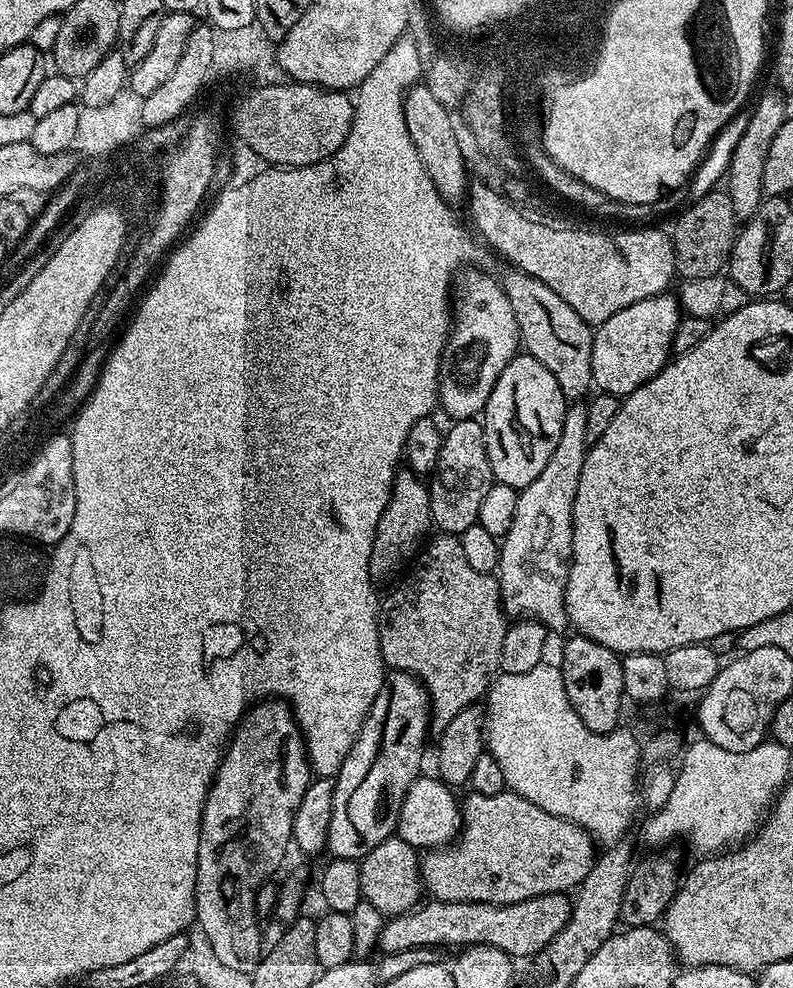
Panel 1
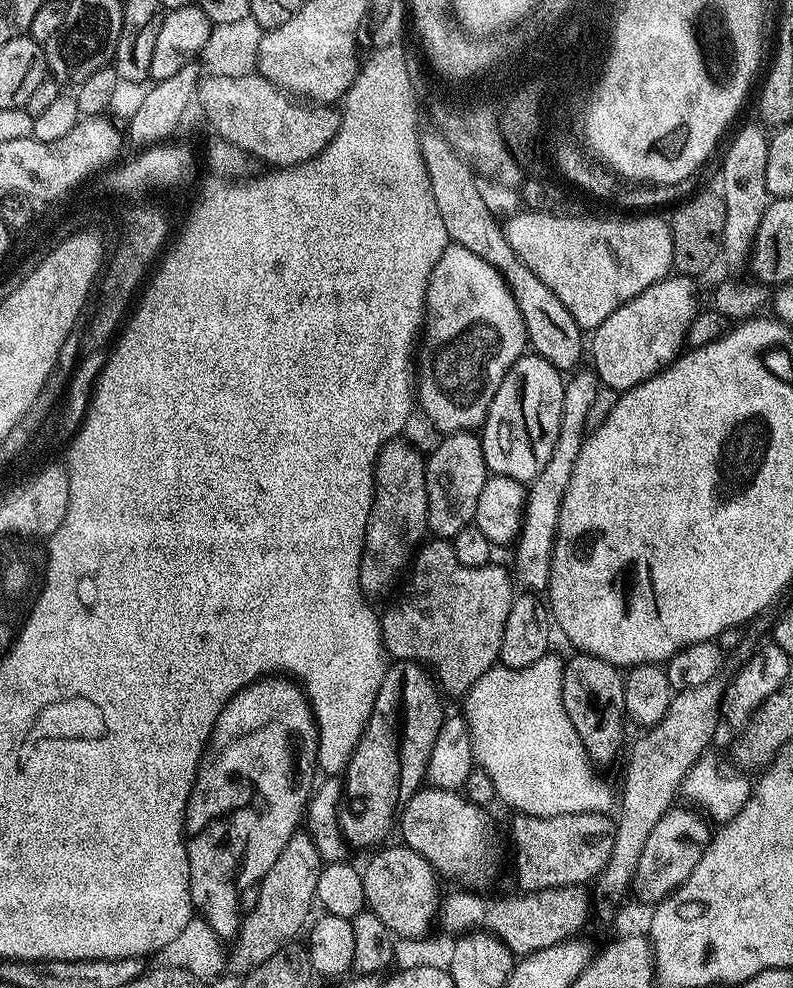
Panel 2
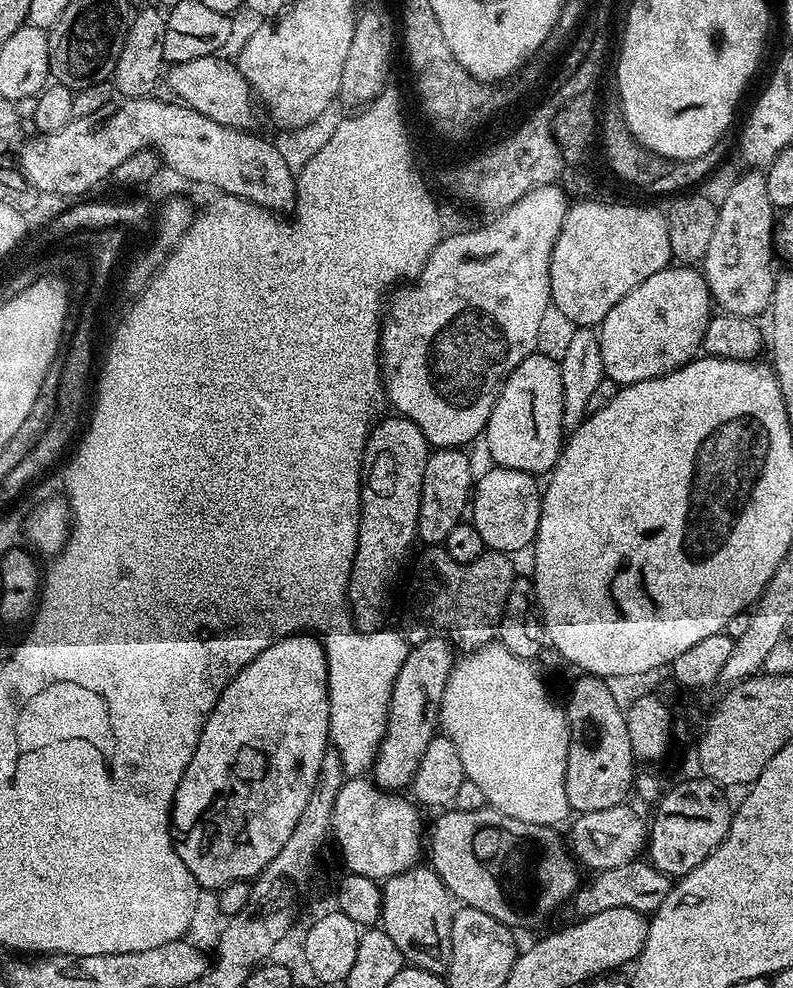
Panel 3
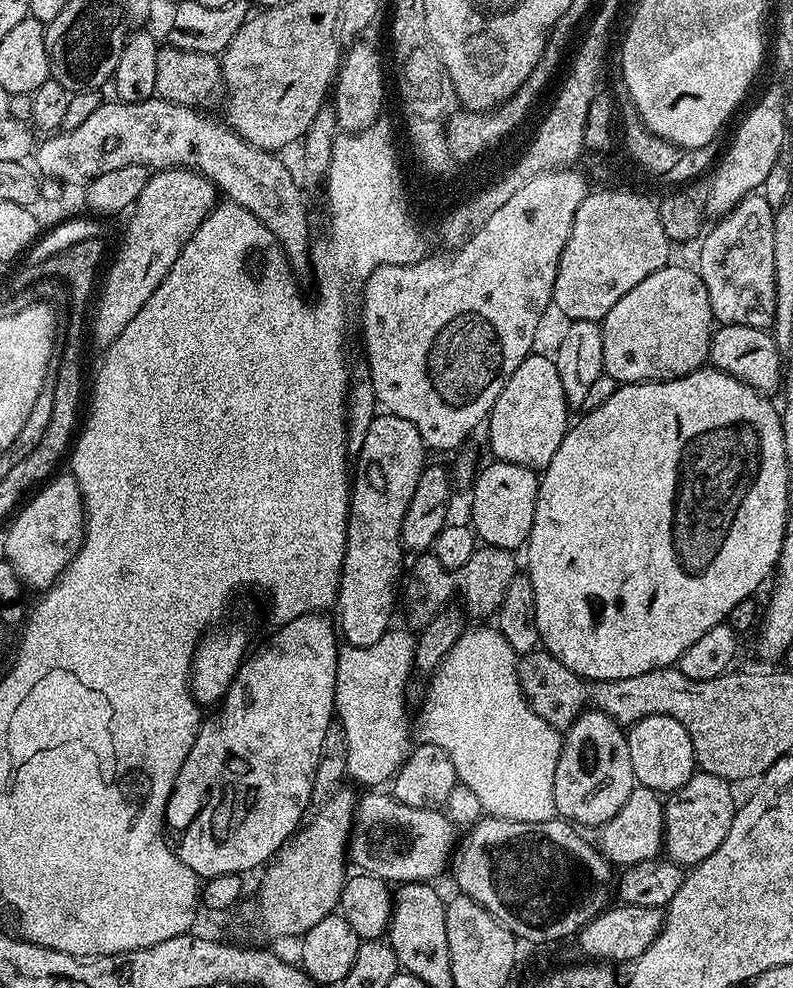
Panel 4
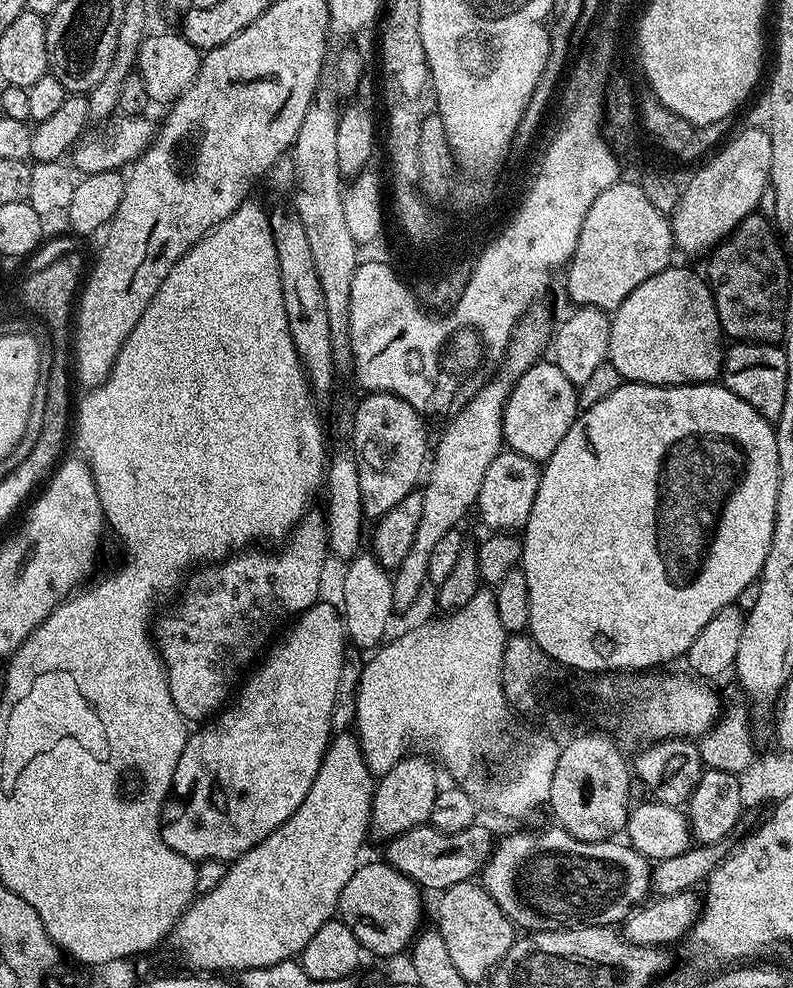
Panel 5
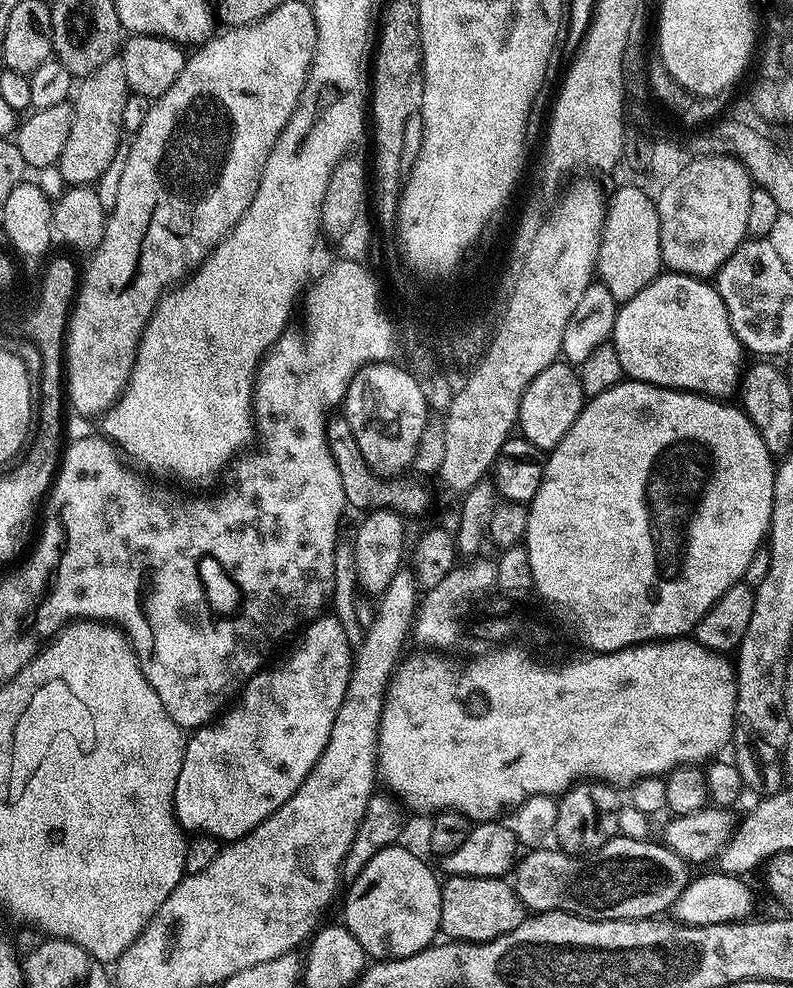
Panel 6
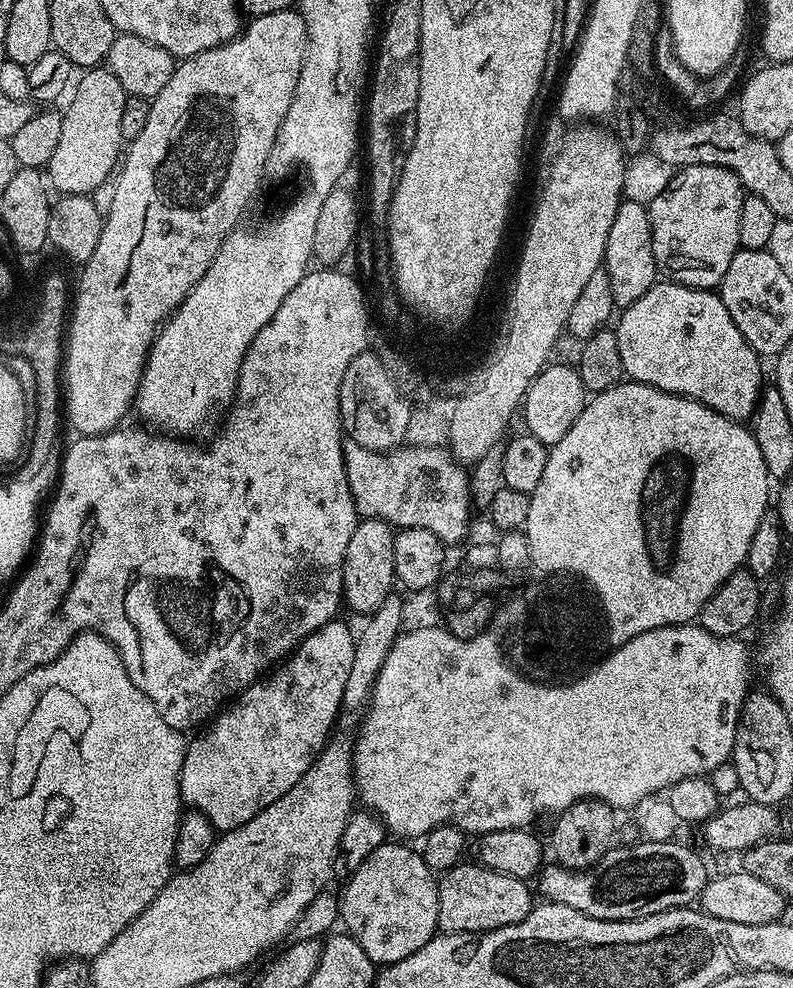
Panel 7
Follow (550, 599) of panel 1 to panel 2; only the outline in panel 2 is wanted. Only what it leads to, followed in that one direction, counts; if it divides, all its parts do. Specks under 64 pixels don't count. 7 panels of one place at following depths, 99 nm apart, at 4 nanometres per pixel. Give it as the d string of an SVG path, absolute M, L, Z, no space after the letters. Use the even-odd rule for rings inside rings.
M591 366L582 368L573 371L564 382L562 422L558 426L558 442L554 442L554 454L550 454L550 462L542 466L542 474L535 476L526 488L524 525L520 528L519 537L514 544L514 549L516 548L514 576L519 583L521 580L524 583L523 587L528 590L544 590L548 587L552 569L552 543L556 540L556 526L562 498L566 486L570 484L570 474L574 472L578 450L582 450L585 435L589 431L586 426L586 413L602 387L595 368Z

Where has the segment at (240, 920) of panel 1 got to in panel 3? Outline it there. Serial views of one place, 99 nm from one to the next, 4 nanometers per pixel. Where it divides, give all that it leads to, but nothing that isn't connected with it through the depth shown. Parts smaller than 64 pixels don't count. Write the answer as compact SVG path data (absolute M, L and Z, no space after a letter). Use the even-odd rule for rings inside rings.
M293 634L276 640L262 654L254 658L232 681L222 690L214 710L206 718L206 726L198 738L198 746L194 750L194 758L190 758L190 766L182 774L182 782L178 782L178 790L174 794L172 803L172 831L178 858L186 862L190 874L197 885L204 890L219 890L225 888L230 882L239 880L251 881L260 875L268 863L275 858L282 846L289 841L294 826L301 817L302 810L309 801L311 791L314 790L318 779L319 766L323 755L330 747L328 727L330 726L330 706L328 705L328 663L324 653L323 643L315 640L312 634Z

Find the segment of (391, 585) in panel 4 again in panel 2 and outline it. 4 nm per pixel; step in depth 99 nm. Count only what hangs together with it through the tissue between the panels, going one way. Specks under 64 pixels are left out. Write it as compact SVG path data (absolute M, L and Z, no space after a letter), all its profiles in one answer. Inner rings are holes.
M404 438L386 442L380 448L376 469L372 472L372 513L360 563L360 589L365 597L386 595L396 575L409 567L414 553L425 539L428 532L425 463L422 452L420 456L419 450L407 444Z

